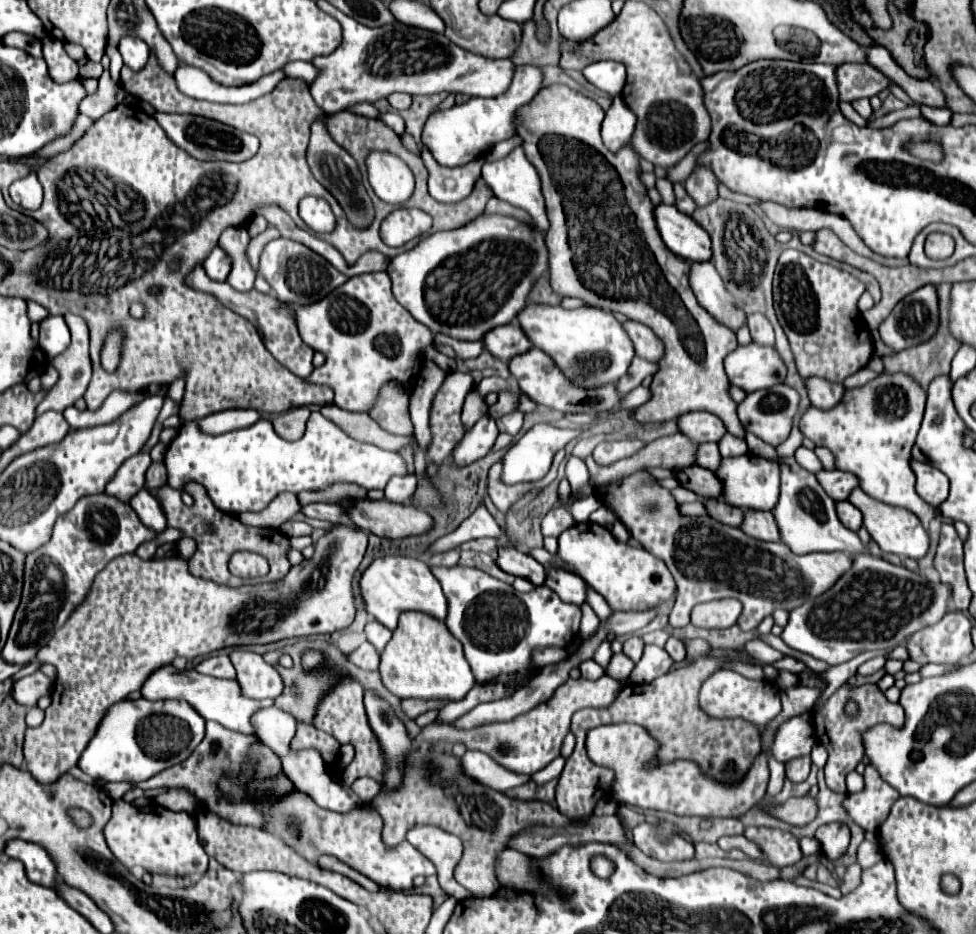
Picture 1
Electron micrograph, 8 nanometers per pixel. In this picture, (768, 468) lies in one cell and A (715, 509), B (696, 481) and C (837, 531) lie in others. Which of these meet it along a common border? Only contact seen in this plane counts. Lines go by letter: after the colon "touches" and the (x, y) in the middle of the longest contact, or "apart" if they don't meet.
A: touches (731, 505)
B: touches (720, 483)
C: touches (779, 485)

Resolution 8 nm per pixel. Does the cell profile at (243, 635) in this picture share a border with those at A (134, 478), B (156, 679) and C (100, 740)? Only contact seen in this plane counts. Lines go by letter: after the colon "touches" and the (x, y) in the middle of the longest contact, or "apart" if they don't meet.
A: apart
B: touches (152, 672)
C: touches (96, 728)

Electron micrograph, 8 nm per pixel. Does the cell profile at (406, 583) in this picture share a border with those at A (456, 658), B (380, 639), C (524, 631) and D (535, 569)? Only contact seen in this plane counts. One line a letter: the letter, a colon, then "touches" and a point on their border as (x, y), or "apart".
A: touches (421, 612)
B: touches (381, 624)
C: touches (442, 591)
D: apart

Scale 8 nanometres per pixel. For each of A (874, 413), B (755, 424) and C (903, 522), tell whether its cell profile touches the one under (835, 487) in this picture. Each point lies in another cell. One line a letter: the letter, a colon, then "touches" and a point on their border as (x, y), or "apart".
A: touches (850, 473)
B: apart
C: touches (851, 492)

